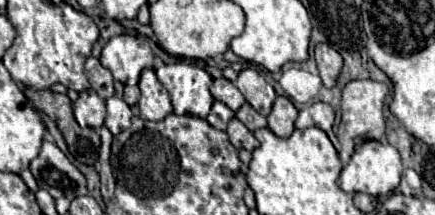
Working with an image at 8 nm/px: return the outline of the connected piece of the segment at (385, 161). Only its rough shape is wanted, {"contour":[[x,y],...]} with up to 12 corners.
{"contour":[[379,141],[355,147],[339,175],[345,193],[389,195],[401,157]]}

